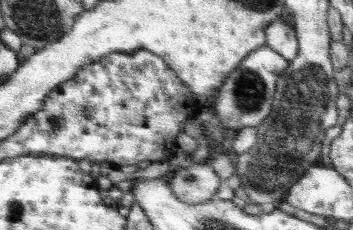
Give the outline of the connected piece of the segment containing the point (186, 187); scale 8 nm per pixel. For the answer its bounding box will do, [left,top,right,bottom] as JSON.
[167,161,221,206]

